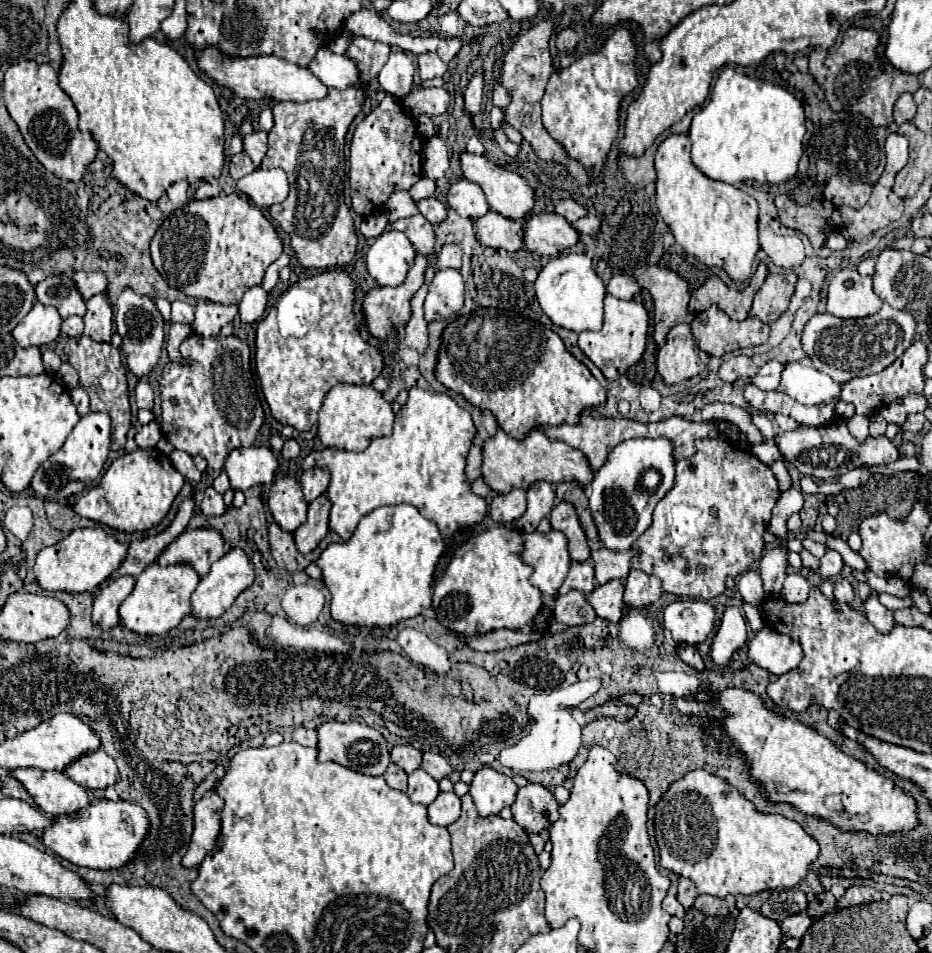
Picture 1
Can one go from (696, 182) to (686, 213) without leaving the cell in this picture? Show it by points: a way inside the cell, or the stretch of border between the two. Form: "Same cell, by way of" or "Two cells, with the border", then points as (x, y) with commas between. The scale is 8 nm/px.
Same cell, by way of (691, 212)

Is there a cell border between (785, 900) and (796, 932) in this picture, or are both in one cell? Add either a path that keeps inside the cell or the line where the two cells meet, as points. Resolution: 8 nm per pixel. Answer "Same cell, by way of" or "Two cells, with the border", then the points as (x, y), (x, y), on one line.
Two cells, with the border (781, 925), (781, 923), (788, 916), (799, 914), (800, 912), (806, 911)

